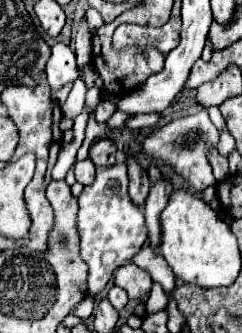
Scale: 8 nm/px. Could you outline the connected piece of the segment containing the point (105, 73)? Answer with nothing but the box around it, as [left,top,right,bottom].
[91,24,165,96]

